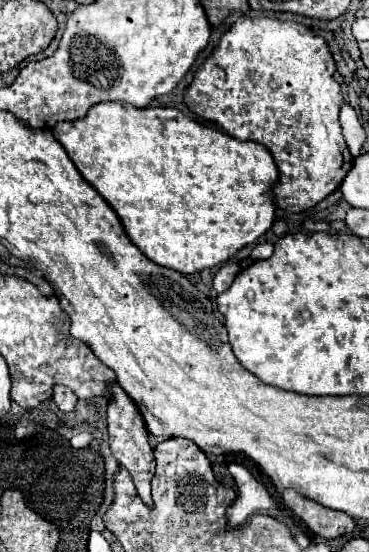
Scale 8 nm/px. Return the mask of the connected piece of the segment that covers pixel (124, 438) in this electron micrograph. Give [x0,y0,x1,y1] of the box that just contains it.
[107,384,155,506]

